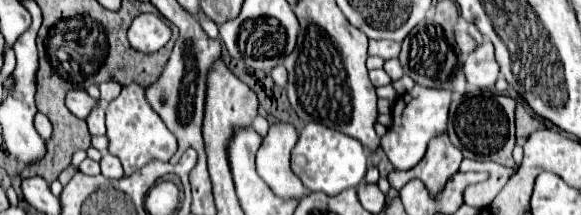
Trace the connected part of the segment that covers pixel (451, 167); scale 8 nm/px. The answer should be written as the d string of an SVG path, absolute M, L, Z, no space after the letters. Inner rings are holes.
M445 134L431 138L423 159L411 170L389 172L387 180L391 188L403 188L409 180L419 178L432 196L439 193L446 185L449 178L455 174L463 160L459 148L449 142Z

